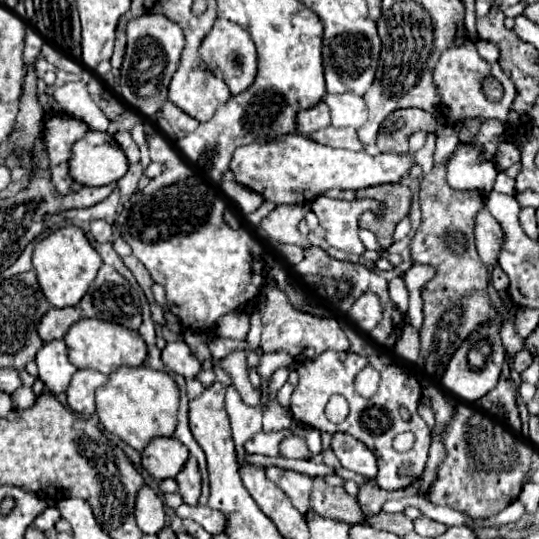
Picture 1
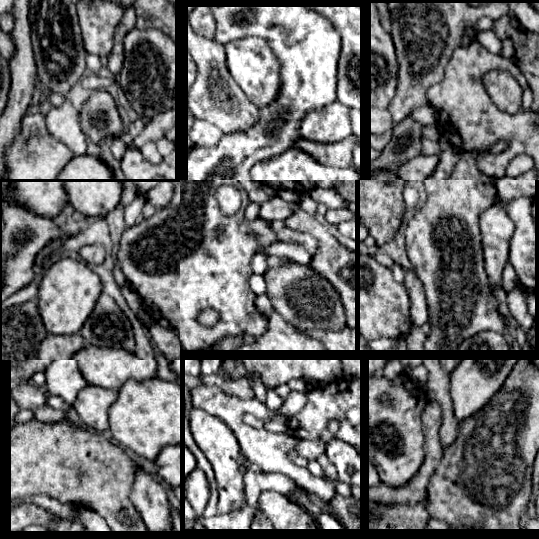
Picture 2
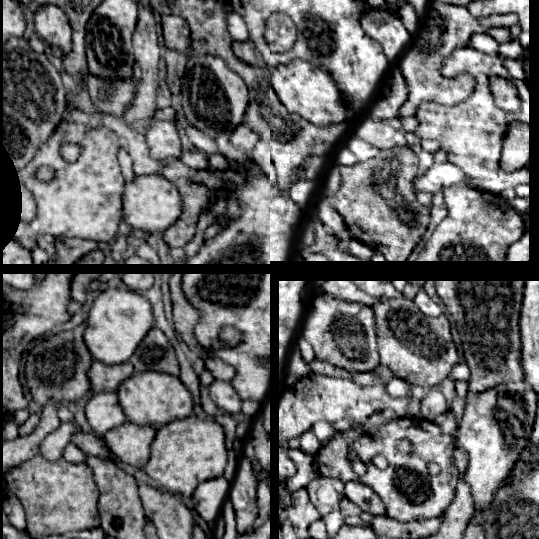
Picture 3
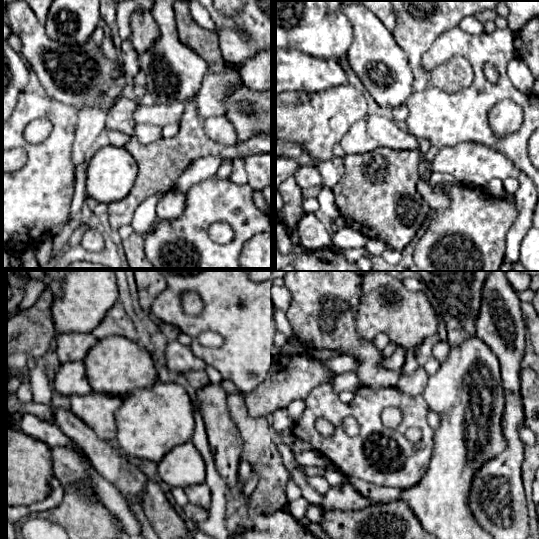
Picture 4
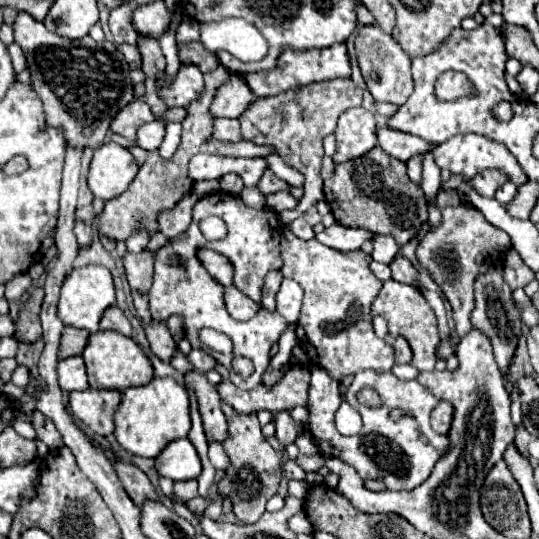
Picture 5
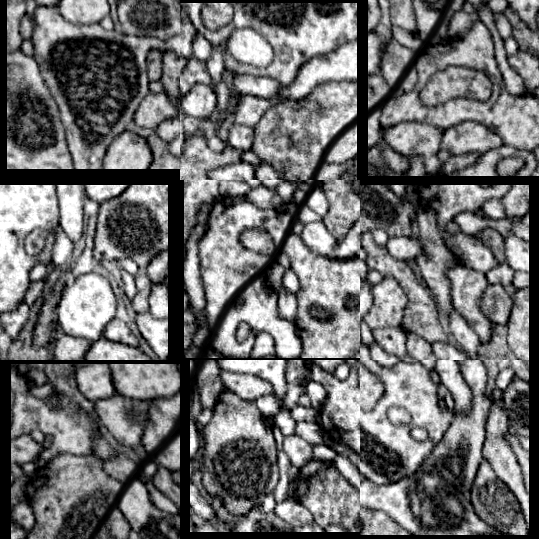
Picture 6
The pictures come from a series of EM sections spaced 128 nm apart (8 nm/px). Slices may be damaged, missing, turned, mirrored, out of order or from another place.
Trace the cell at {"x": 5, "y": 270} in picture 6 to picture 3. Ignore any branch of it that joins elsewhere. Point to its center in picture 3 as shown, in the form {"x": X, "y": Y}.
{"x": 83, "y": 202}

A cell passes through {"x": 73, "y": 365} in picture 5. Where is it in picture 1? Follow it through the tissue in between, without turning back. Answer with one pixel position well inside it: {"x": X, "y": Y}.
{"x": 55, "y": 369}

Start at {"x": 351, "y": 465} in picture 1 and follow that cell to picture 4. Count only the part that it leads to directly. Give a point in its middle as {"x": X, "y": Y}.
{"x": 309, "y": 459}

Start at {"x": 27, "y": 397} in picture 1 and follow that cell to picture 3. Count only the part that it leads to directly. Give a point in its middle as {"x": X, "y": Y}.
{"x": 122, "y": 513}

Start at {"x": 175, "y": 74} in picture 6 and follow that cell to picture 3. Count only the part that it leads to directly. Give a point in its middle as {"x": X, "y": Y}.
{"x": 177, "y": 30}

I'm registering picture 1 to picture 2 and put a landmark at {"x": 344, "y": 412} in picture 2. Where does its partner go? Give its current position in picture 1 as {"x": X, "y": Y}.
{"x": 346, "y": 397}

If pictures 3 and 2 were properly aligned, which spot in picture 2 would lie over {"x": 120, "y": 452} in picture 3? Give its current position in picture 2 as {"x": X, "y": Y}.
{"x": 85, "y": 412}

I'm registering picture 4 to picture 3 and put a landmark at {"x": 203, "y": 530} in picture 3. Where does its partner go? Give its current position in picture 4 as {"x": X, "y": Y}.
{"x": 167, "y": 500}

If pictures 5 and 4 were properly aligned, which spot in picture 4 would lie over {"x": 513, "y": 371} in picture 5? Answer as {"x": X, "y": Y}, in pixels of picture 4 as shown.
{"x": 513, "y": 373}

